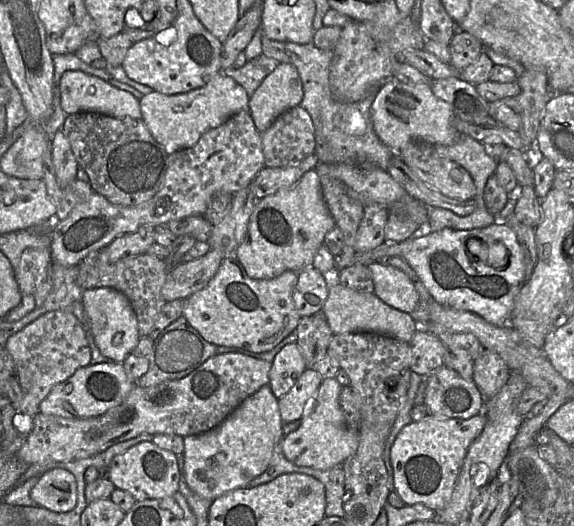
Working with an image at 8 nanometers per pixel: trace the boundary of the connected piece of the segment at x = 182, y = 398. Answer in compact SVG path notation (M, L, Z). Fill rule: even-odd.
M238 353L218 354L207 359L197 369L179 380L165 381L143 388L133 387L128 396L104 414L88 419L69 419L38 412L33 417L33 427L17 456L30 465L45 465L51 462L68 462L88 458L110 446L135 438L141 434L168 434L182 437L207 432L218 426L246 398L262 386L269 385L272 363Z

